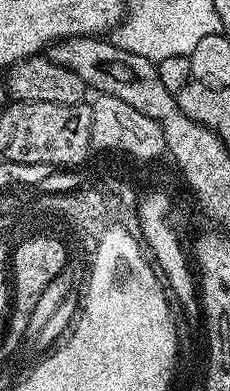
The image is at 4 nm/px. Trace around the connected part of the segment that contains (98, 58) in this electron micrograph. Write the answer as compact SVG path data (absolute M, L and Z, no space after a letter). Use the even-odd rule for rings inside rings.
M83 33L69 36L57 42L50 51L50 57L56 63L63 65L64 68L76 73L78 77L83 79L87 88L91 90L94 88L99 94L118 97L120 101L125 101L126 104L133 106L138 113L143 113L146 117L172 115L172 111L168 111L168 103L176 103L175 96L164 85L152 87L152 79L136 79L136 83L128 83L128 95L124 95L124 91L112 91L112 75L108 75L108 67L116 67L116 63L112 63L112 59L135 59L136 56L129 51L116 48L104 38ZM156 91L160 91L160 95L156 95ZM148 107L152 107L152 111L148 111Z

